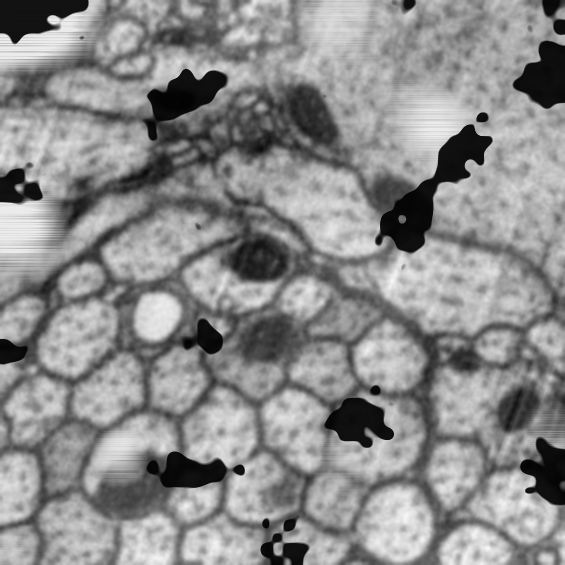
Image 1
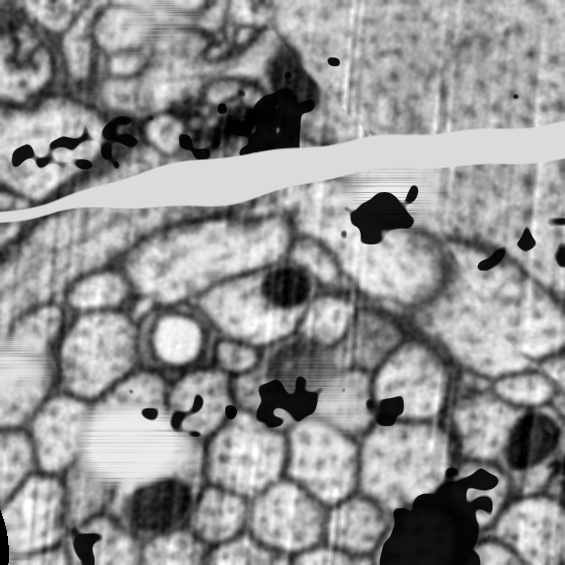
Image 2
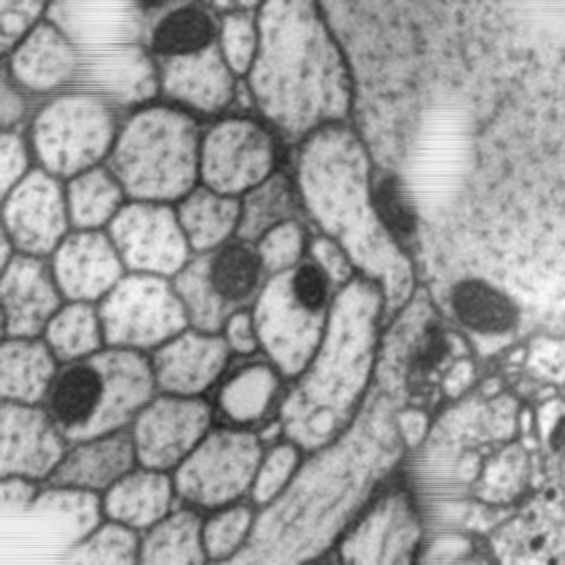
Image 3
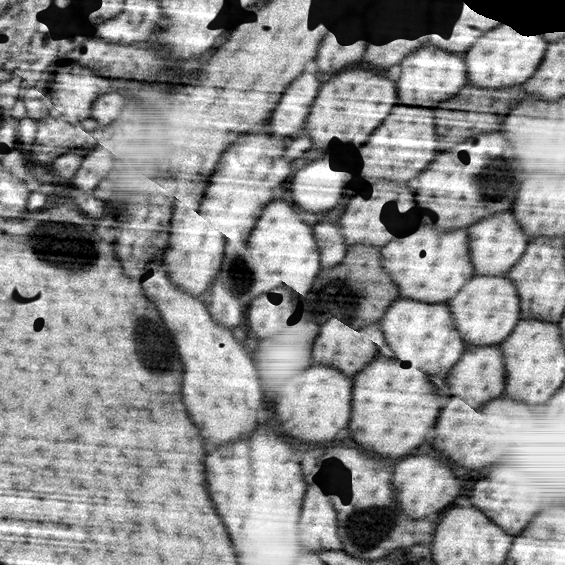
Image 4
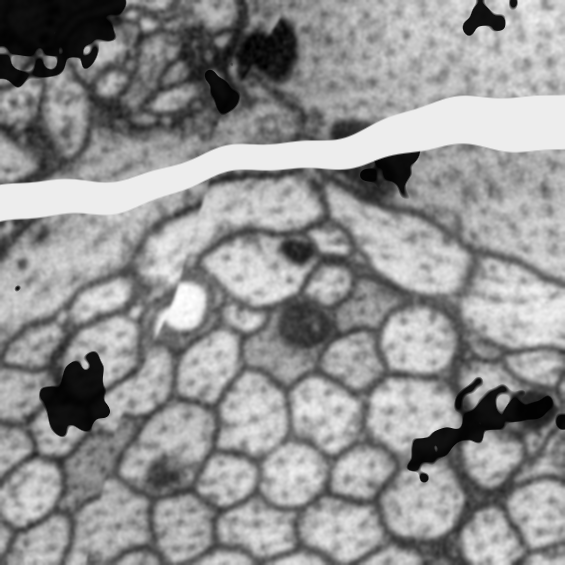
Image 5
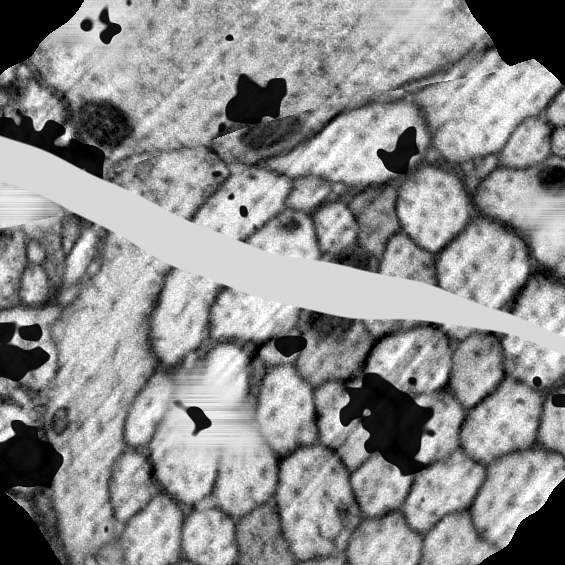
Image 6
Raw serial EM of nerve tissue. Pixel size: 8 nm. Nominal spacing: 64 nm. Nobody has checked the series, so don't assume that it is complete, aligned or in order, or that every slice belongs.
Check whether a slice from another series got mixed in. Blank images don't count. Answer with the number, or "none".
none

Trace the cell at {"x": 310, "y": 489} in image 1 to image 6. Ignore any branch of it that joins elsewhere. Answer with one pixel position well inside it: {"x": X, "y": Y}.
{"x": 476, "y": 373}

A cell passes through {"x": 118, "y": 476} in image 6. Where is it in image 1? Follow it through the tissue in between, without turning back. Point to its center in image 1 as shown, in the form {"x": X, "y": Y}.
{"x": 16, "y": 324}

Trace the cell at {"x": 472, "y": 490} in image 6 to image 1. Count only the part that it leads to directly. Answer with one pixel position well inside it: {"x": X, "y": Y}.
{"x": 218, "y": 544}

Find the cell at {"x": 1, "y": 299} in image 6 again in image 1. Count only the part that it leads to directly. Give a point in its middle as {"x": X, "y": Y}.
{"x": 122, "y": 37}

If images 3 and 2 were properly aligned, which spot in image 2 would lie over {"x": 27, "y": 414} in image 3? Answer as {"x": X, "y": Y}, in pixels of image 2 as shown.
{"x": 136, "y": 552}

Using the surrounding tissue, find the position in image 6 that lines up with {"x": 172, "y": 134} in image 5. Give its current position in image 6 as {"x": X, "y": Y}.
{"x": 111, "y": 271}

